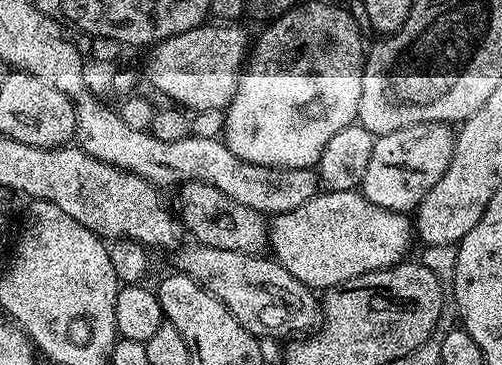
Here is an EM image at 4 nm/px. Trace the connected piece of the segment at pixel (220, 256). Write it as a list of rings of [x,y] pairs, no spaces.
[[[188,244],[178,251],[176,268],[195,283],[199,283],[203,291],[219,299],[219,303],[223,303],[223,307],[227,307],[227,311],[231,311],[231,315],[239,319],[248,333],[258,339],[288,338],[314,328],[319,317],[318,298],[313,298],[316,296],[307,291],[306,286],[301,285],[299,279],[295,279],[295,275],[291,275],[291,271],[284,269],[272,256]]]

